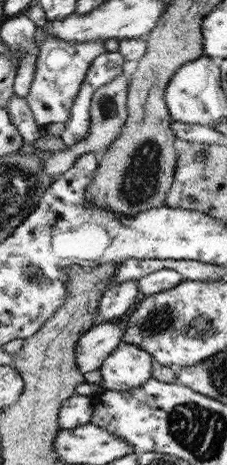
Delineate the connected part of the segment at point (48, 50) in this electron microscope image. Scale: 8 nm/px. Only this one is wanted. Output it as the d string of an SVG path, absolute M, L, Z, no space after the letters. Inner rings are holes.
M48 37L44 41L35 63L37 71L27 94L28 104L31 106L37 125L47 126L51 123L66 123L70 120L72 105L76 103L93 60L105 51L103 45L102 41L68 43L58 37Z

